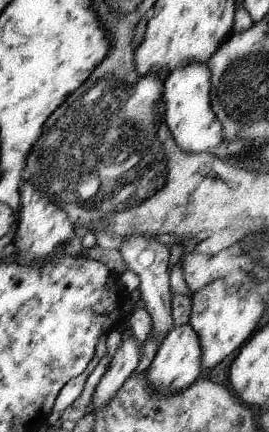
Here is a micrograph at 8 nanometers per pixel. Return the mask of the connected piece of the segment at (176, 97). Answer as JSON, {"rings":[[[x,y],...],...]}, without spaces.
{"rings":[[[195,62],[163,74],[165,122],[179,150],[187,154],[211,153],[225,138],[215,112],[211,110],[211,73],[208,64]]]}

